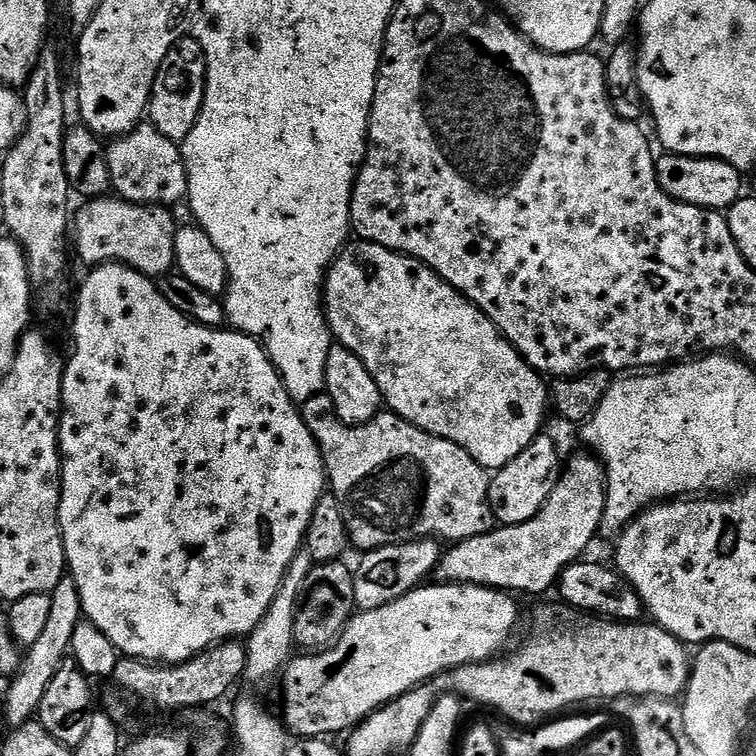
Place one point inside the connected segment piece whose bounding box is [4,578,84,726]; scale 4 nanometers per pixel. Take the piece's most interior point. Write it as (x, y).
(43, 659)

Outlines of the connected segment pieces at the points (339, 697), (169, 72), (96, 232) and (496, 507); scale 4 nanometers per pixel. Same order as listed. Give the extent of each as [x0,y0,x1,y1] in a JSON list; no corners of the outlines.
[[283,582,520,738],[148,36,207,143],[74,198,178,278],[488,434,562,525]]

